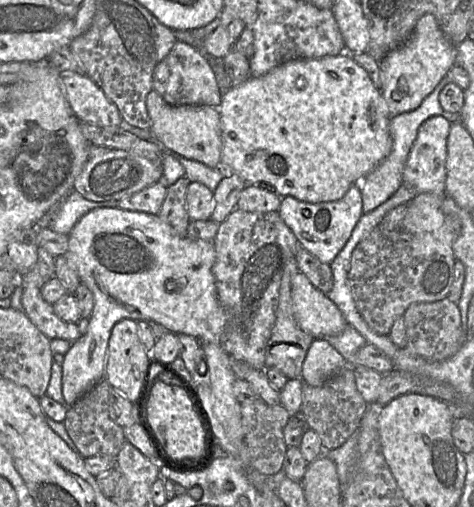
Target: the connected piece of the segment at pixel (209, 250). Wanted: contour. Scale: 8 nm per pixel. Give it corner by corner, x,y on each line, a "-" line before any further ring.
100,207
90,210
77,221
68,234
68,249
63,256
94,297
86,332
64,355
62,394
67,406
76,403
104,378
111,330
122,319
154,321
176,335
186,334
202,343
221,343
227,317
219,302
212,272
215,262
213,241
178,236
158,214

